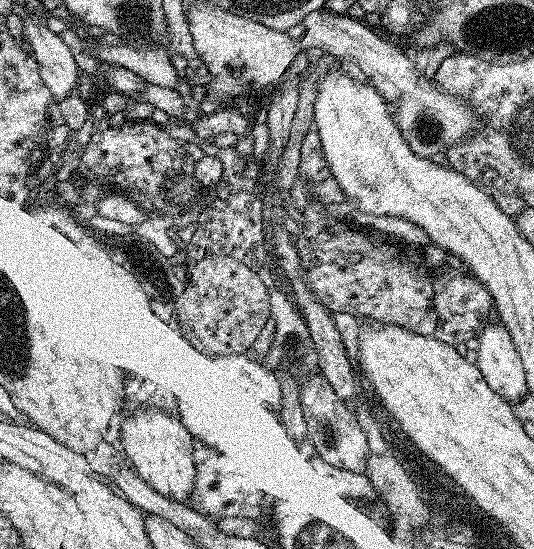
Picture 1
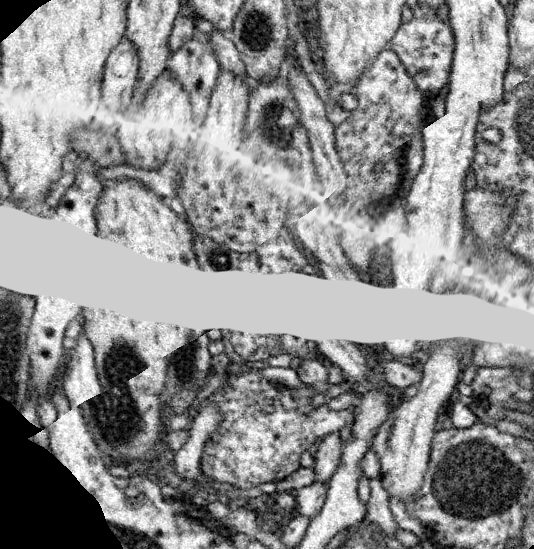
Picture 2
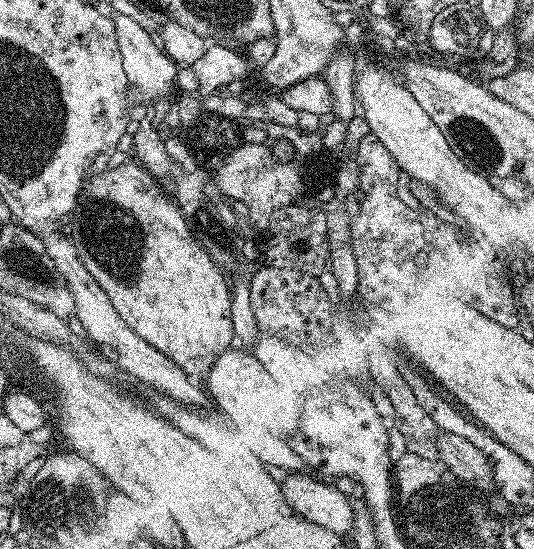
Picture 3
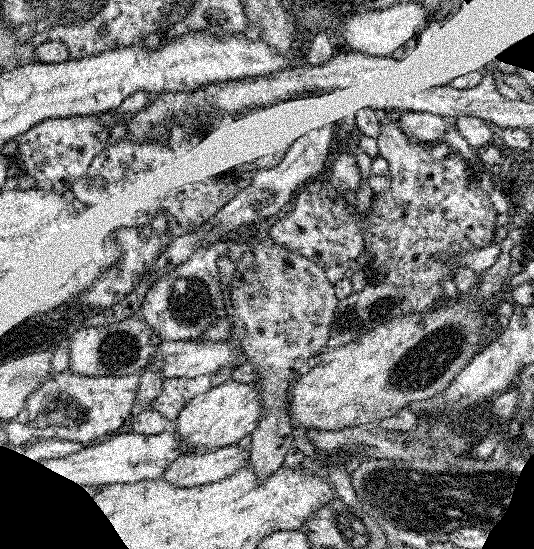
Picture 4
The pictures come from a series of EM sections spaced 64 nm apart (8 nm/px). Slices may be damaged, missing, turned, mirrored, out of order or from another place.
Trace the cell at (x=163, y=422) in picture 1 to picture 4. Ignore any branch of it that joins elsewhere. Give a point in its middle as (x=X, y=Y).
(x=222, y=418)

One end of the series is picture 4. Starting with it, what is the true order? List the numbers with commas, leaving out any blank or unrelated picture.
4, 2, 1, 3

